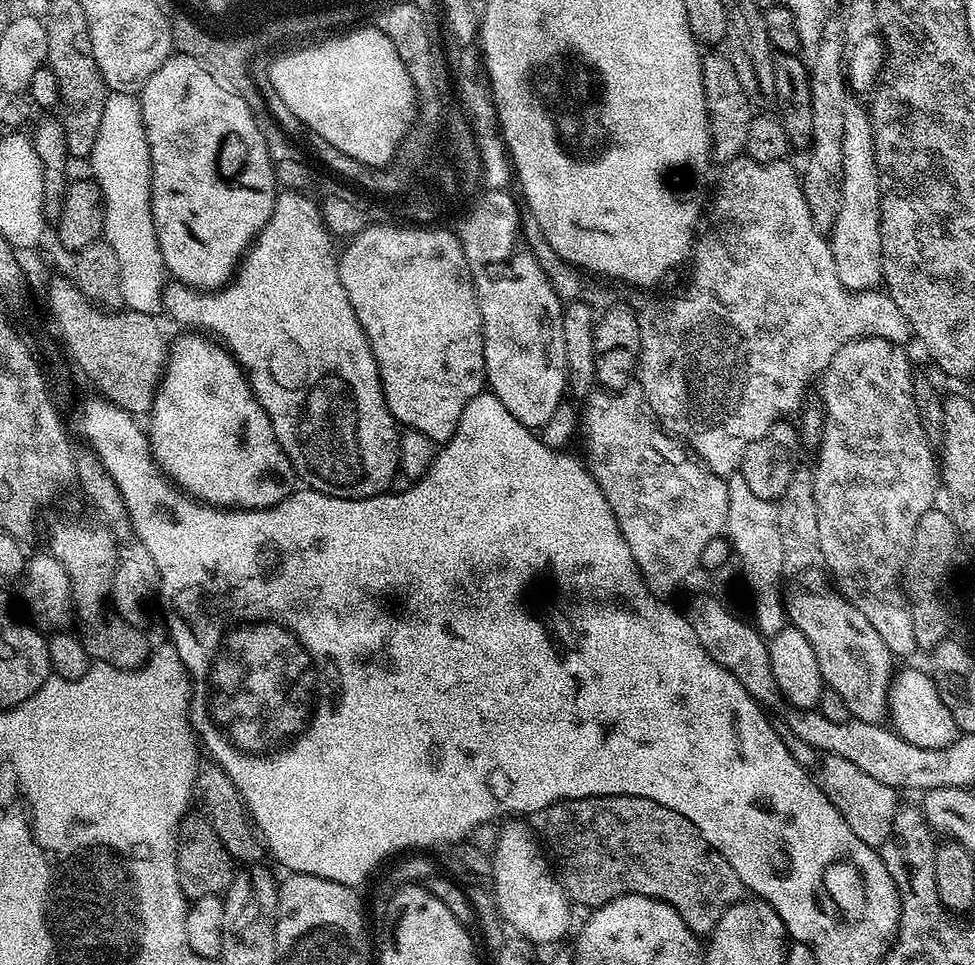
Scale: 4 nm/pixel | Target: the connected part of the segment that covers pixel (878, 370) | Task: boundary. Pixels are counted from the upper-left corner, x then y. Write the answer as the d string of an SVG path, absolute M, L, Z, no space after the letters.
M863 336L857 340L846 342L842 346L842 350L838 350L834 354L834 358L830 358L830 362L819 377L821 380L818 399L824 406L824 433L818 449L820 457L817 458L816 464L814 463L812 473L814 502L818 502L818 546L823 567L834 577L834 584L840 595L845 596L864 615L866 622L870 622L870 626L874 626L874 634L878 634L878 638L882 638L882 642L886 642L886 646L896 658L913 655L917 651L917 648L912 645L912 624L908 624L908 612L904 612L904 604L900 604L900 592L896 592L896 576L901 576L904 572L915 527L918 526L919 519L934 508L937 503L935 502L936 487L939 489L942 484L942 477L938 471L937 453L934 451L928 435L922 430L922 422L918 422L918 410L914 406L912 397L914 371L912 372L912 364L908 361L908 356L904 351L905 349L901 345L890 342L886 338Z

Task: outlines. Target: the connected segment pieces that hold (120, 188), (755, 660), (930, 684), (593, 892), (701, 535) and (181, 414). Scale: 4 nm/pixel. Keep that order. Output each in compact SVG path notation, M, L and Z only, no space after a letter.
M112 92L102 111L101 125L90 155L91 179L104 195L102 238L118 258L123 307L129 312L156 316L164 307L166 273L152 213L152 163L140 101L127 92Z
M712 596L694 597L688 608L686 607L686 615L690 626L694 626L694 634L698 634L698 642L702 642L706 654L710 654L710 658L714 658L718 666L730 670L730 674L734 674L734 678L738 678L738 682L746 686L746 690L756 699L757 704L769 706L768 704L781 703L782 697L776 690L770 670L768 640L761 635L759 629L748 620L739 620L722 601L715 600Z
M904 668L900 672L899 669L893 675L892 687L888 689L888 710L891 727L902 739L914 746L945 747L958 737L954 718L950 710L946 710L946 702L942 702L936 684L927 671Z
M591 796L559 800L543 813L547 851L554 861L558 879L573 905L585 904L588 910L601 908L619 896L642 894L671 906L697 936L707 937L718 926L718 918L731 904L745 895L744 883L734 874L734 866L702 838L698 826L690 818L682 818L678 810L662 806L641 796Z
M639 386L596 390L583 404L583 455L588 472L594 482L598 482L602 494L606 494L610 510L614 510L614 518L618 518L622 538L626 538L626 546L630 546L630 554L634 554L634 562L648 581L648 588L656 596L668 598L692 571L700 568L706 542L725 531L729 509L727 479L712 473L677 437L661 428Z
M188 330L180 335L184 336L178 337L173 344L171 341L170 347L167 349L164 375L160 377L160 383L156 385L156 396L152 399L150 415L146 420L148 444L152 448L153 460L156 461L160 471L172 483L180 487L181 492L187 492L189 496L194 496L205 504L214 504L217 508L269 508L282 502L294 491L295 484L292 483L298 479L298 473L291 455L284 452L278 438L274 438L274 426L270 426L270 418L266 414L266 410L262 410L262 406L256 400L256 395L252 393L243 368L236 363L235 356L224 347L223 343L196 330Z

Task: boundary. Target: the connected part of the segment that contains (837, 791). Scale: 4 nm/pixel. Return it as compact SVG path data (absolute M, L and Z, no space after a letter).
M824 754L819 757L818 783L820 789L826 794L826 798L842 814L846 826L866 842L866 846L879 849L880 845L886 842L886 838L892 833L892 820L898 811L896 804L897 789L886 786L886 782L878 782L866 774L866 770L858 770L854 762L846 758L838 758L831 754Z

